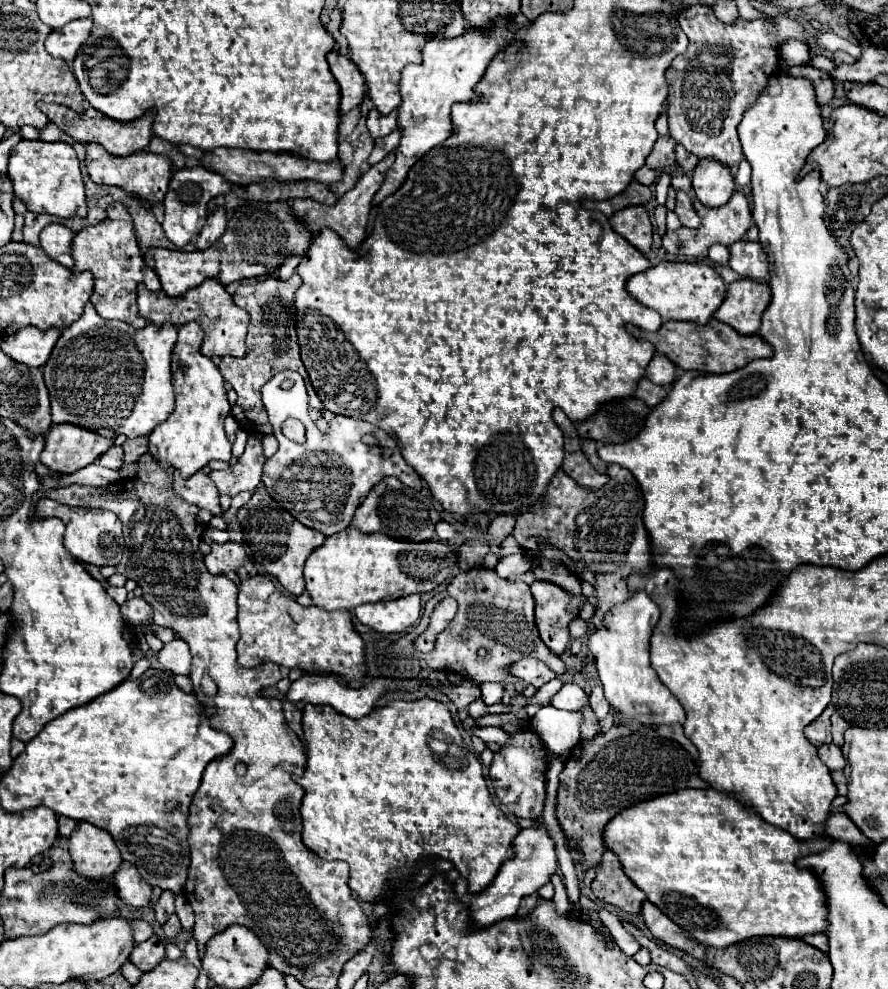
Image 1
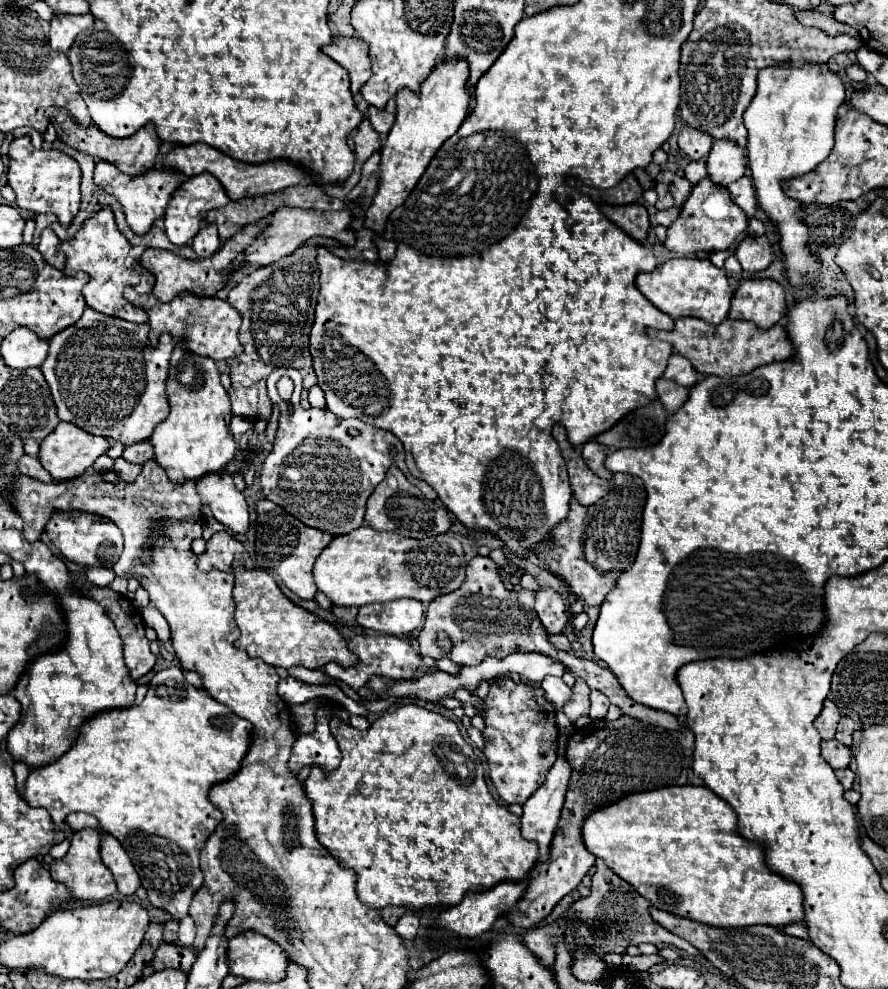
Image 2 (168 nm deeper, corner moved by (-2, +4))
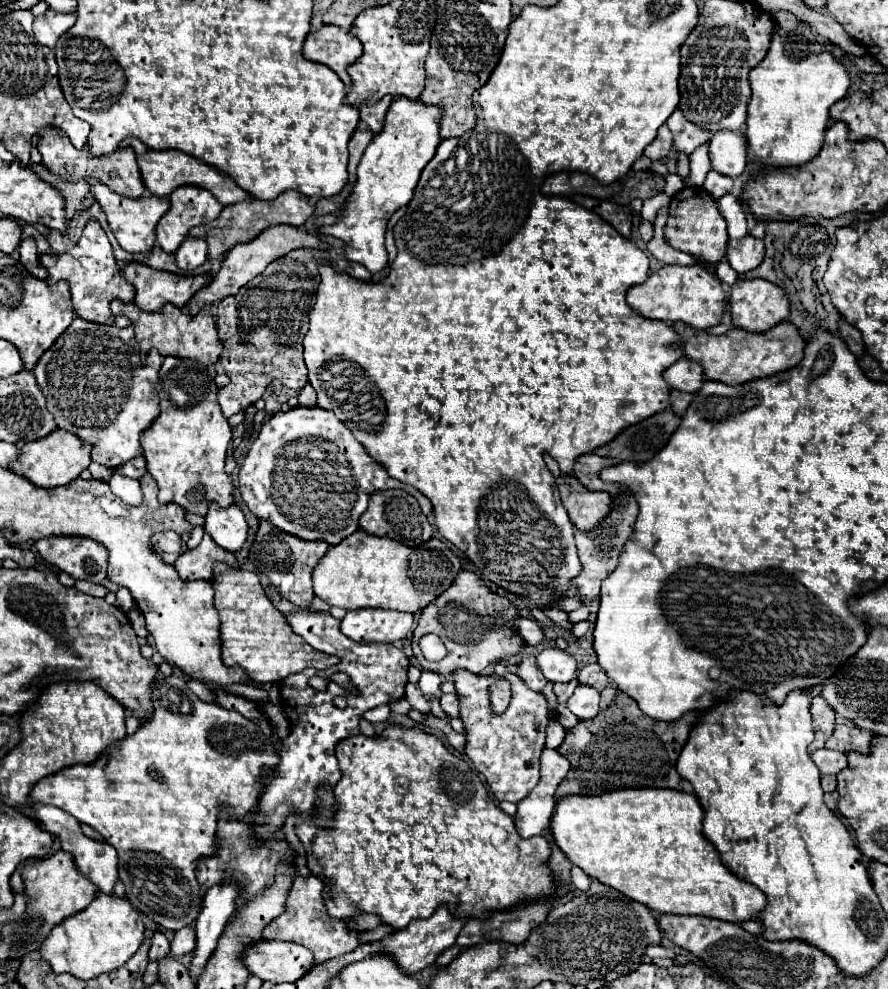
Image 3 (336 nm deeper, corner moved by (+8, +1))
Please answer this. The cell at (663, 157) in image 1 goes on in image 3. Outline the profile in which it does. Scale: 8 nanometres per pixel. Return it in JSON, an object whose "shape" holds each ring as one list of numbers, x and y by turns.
{"shape":[[666,124,662,125,656,139,645,148,645,156,649,156,651,160,659,160,663,156,667,156,673,148,673,135]]}

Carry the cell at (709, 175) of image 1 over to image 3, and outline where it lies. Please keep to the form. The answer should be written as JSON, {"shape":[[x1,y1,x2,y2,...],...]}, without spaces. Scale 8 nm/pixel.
{"shape":[[715,132,709,142,711,168,723,176,739,176,747,166,743,132]]}

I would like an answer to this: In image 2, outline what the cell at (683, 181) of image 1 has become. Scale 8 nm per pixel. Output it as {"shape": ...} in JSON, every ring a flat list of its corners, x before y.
{"shape":[[691,161,687,167,685,167,685,177,695,185,699,183,701,179,707,177,707,165,705,161]]}

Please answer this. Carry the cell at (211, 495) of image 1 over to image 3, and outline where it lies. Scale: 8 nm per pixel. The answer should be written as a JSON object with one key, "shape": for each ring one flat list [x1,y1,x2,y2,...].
{"shape":[[211,502,205,516,205,532,225,550,241,550,247,538,247,522,241,508,237,504,221,508,217,502]]}

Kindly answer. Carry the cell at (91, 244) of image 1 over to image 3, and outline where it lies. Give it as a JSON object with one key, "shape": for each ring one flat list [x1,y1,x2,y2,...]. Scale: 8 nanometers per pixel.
{"shape":[[89,220,79,242,63,254,41,254,39,256,41,264,49,270,47,282,59,282,59,280,67,280,71,284,71,300,73,300,73,308,77,312,79,318,89,320,89,322,97,322,97,324,111,324,111,326,129,326,131,320,127,318,117,318,109,304,119,298,123,302,133,302,135,298,135,288,121,276,121,270,117,266,117,260,113,256,113,248,109,244,109,238,105,234,105,230,101,228,101,224,97,220]]}

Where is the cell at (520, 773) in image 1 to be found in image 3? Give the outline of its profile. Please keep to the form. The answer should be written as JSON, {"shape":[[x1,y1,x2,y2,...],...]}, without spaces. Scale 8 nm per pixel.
{"shape":[[508,670,503,677,511,684,511,702,503,714,491,710,489,686,499,676,479,676,473,672,453,672,457,698,461,704,461,720,467,730,465,754,473,760,475,768,485,776,493,796,501,802,519,802,539,784,541,764,539,756,545,748,545,730,549,722,549,708,545,696,533,692,517,674]]}

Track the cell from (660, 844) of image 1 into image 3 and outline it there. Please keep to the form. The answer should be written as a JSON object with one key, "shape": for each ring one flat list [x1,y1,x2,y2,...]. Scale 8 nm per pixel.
{"shape":[[625,788,605,796,565,796,555,808,551,832,565,856,591,878,659,914,693,914,741,924,767,908,767,896,733,874,703,836,703,806,695,794]]}

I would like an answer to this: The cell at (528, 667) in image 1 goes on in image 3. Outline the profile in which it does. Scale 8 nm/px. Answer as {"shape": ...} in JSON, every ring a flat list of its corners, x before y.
{"shape":[[545,648,537,656,537,668,549,682,569,682,575,678,577,662,559,648]]}

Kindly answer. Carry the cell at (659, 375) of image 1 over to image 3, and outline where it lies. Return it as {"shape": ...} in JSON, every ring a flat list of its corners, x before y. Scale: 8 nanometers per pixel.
{"shape":[[681,358,673,366,669,366,663,372,663,378,671,388,681,390,681,392,697,392,705,380,701,366,687,358]]}

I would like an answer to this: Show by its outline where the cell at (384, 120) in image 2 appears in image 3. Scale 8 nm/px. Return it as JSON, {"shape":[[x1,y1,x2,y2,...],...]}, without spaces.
{"shape":[[385,96,385,98,381,98,377,104,361,104,361,106,359,106,361,120,363,120,375,134,383,128,385,112,387,112,391,100,393,100,393,96]]}

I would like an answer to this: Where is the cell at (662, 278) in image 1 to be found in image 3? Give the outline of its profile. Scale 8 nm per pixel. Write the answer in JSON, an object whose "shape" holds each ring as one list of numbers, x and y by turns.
{"shape":[[663,266,655,274,651,274,643,284,631,286,627,290,627,302,645,318,663,320,667,324,685,322,693,328,711,328,717,326,723,314,725,292,721,282,703,266]]}

